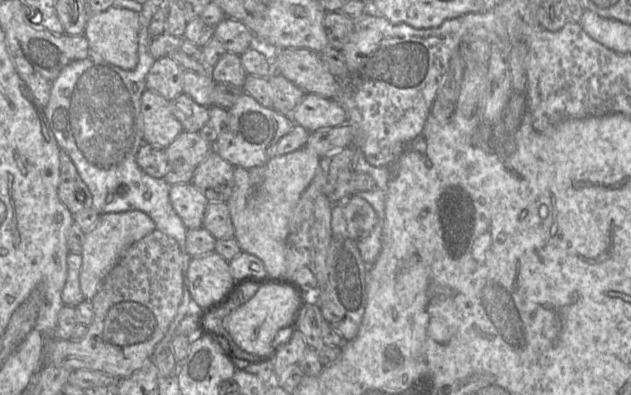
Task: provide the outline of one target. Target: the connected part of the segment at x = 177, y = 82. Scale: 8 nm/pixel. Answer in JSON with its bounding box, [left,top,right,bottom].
[146,57,183,101]

